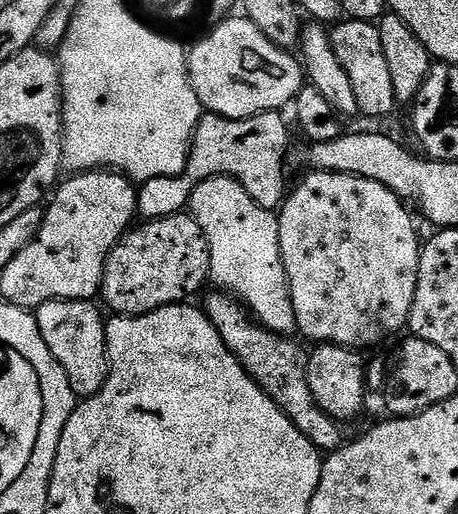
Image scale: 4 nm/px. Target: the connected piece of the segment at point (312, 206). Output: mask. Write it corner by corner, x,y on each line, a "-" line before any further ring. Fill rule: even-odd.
308,171
308,176
299,185
288,191
281,207
277,212
279,222
279,254
285,266
287,285
291,291
291,301
295,311
295,327
301,333
304,332
309,339
319,344
339,344
343,348
364,350
374,344
382,342
386,336
394,332
404,331
407,328
407,319
413,306
413,298
417,290
417,278
419,277
419,254
421,251
421,239
411,216
407,213
408,205
400,200
393,190
389,190
381,182
366,180
363,176
346,176
340,172

